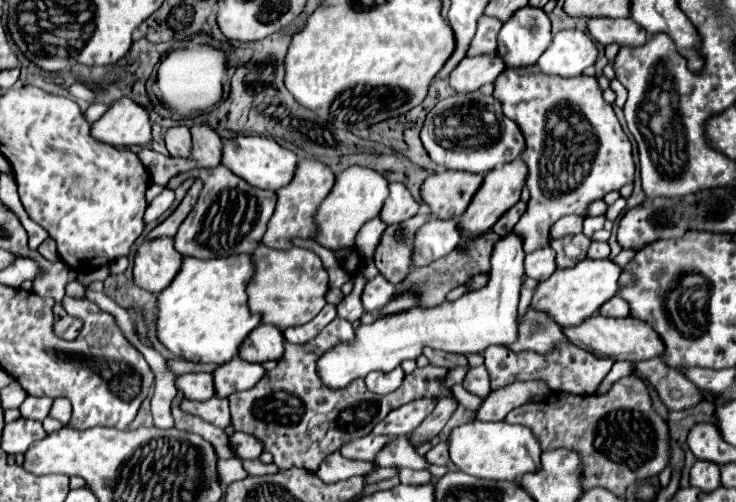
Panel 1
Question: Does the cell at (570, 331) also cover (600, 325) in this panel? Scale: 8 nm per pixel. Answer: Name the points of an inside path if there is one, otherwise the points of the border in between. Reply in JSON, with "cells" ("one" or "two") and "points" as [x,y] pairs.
{"cells":"one","points":[[588,326]]}

